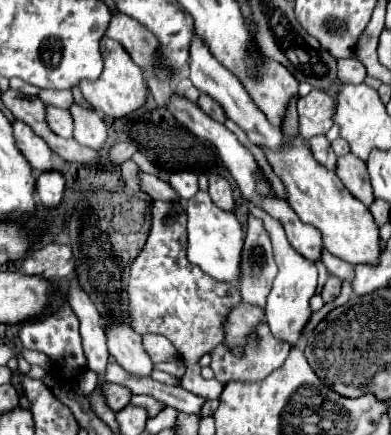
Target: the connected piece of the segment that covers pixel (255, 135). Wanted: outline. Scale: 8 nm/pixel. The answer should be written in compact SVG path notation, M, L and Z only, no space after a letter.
M193 33L189 51L191 51L189 73L191 73L193 85L201 93L205 93L211 99L215 99L225 109L225 115L229 119L233 119L249 135L249 139L255 145L269 147L269 149L279 149L279 145L281 145L281 131L275 129L267 121L267 117L263 117L263 111L251 101L251 95L247 93L247 89L243 89L243 85L239 85L239 79L233 73L227 73L227 69L223 69L223 65L219 65L219 61L215 61L215 57L211 57L211 49L207 49L207 45L203 45L203 41L199 41L197 33Z

